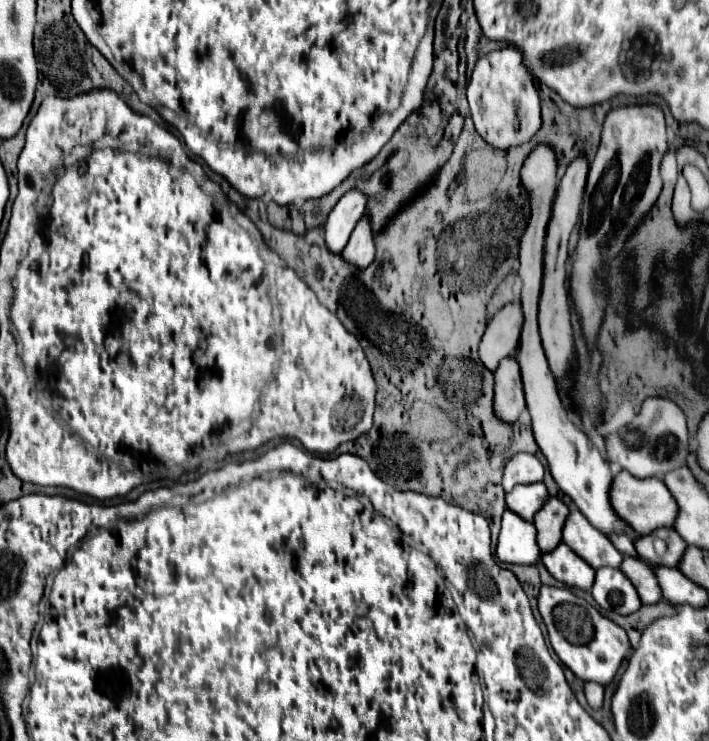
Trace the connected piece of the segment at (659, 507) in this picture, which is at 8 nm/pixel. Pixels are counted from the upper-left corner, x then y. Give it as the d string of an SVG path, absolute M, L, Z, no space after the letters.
M621 470L613 480L611 500L613 500L615 512L619 512L619 516L623 520L629 520L629 524L633 524L633 528L637 528L639 536L647 536L657 528L673 528L677 514L679 514L679 506L663 480L635 478L633 474L629 474L625 470Z

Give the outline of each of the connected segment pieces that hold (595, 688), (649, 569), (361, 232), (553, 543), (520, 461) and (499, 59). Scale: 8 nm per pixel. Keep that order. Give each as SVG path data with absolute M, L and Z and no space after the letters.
M587 682L585 684L585 696L591 708L601 708L603 706L603 686L597 682Z
M625 556L621 570L629 576L629 580L633 580L633 584L637 584L637 592L643 604L657 604L663 598L655 568L651 564L641 560L639 556Z
M363 214L363 218L357 222L349 244L341 252L349 264L357 264L359 268L365 268L373 262L375 258L375 238L373 238L373 226L371 226L371 216Z
M549 498L547 504L535 516L537 528L537 544L541 544L541 552L551 552L557 548L563 536L563 526L569 516L569 508L559 498Z
M515 454L507 464L505 464L505 474L503 474L503 488L505 492L511 492L517 484L533 484L541 482L545 474L545 466L539 462L537 456L533 454Z
M513 46L489 52L477 62L467 86L467 100L477 132L499 150L529 142L541 128L541 102L533 76L521 64L521 52Z

